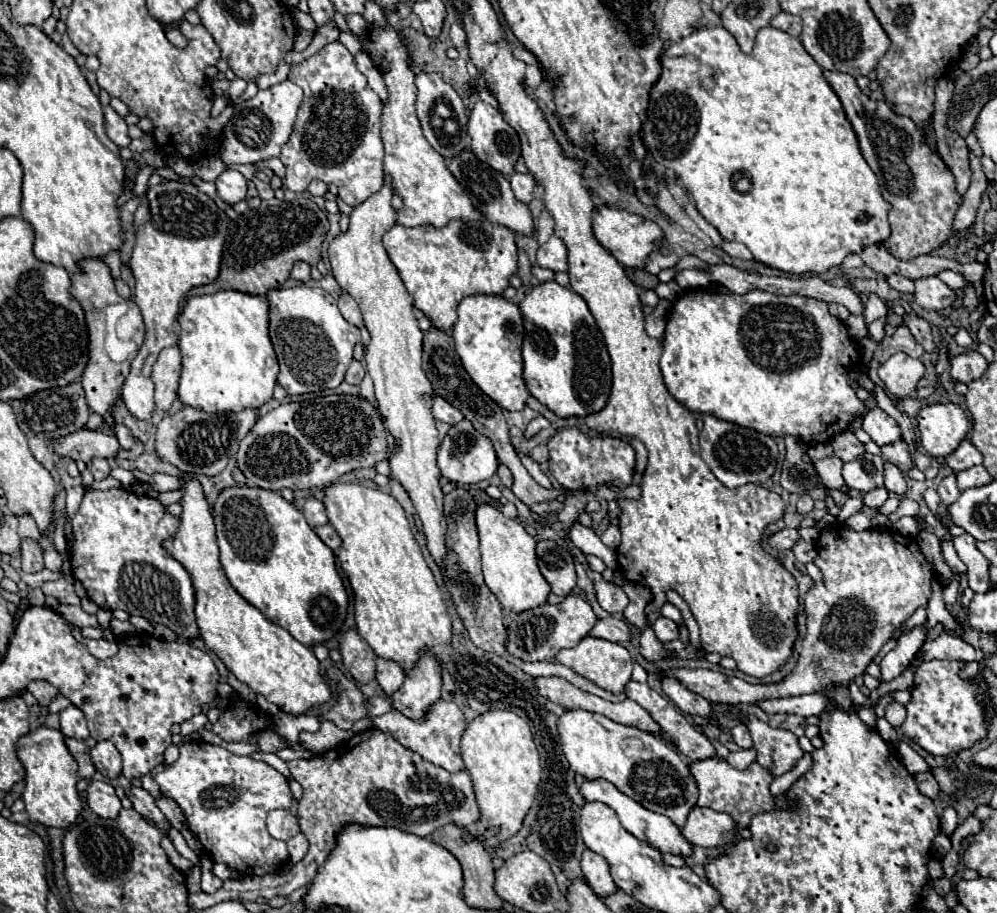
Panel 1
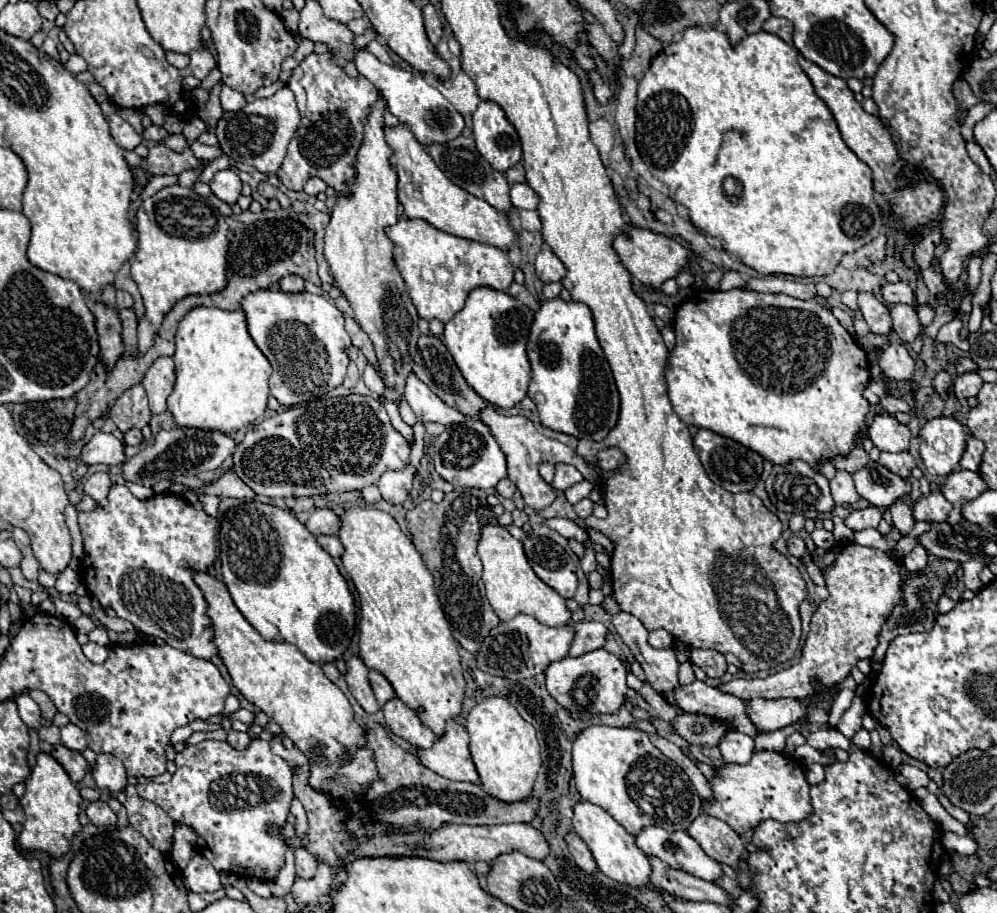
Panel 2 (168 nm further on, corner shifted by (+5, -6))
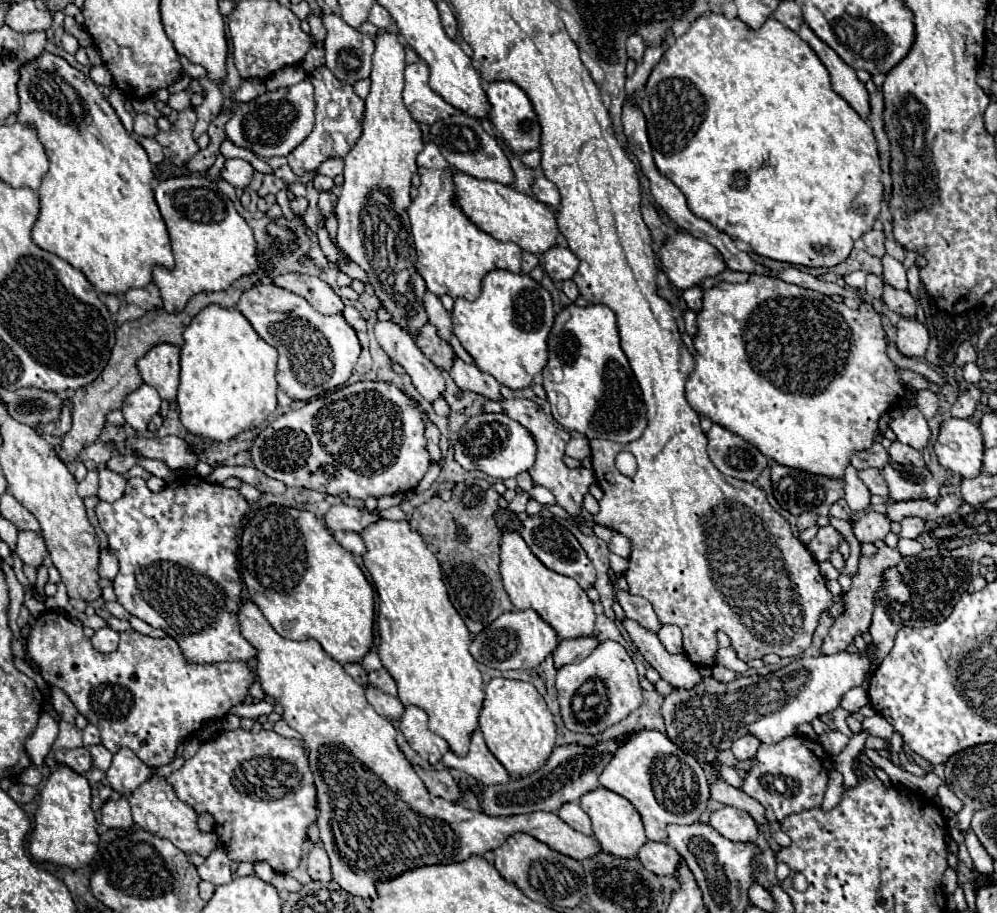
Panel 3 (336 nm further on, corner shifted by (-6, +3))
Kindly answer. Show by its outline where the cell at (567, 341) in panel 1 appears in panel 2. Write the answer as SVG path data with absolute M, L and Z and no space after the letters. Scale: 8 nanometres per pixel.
M546 299L534 313L526 353L532 365L528 397L536 403L540 423L574 437L604 439L618 421L618 391L594 333L592 313L584 303Z

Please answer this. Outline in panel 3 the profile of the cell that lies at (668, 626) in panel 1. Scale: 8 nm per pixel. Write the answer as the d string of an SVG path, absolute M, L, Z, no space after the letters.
M661 626L661 630L657 632L657 636L659 636L661 644L667 648L669 654L683 654L679 626Z

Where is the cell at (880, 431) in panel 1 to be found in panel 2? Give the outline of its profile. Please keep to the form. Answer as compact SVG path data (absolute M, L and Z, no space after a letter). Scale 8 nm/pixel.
M876 415L868 427L868 437L880 451L906 451L910 443L910 431L906 425L890 415Z

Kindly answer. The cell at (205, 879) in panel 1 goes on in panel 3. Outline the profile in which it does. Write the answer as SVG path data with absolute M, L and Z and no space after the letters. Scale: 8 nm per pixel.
M217 848L209 858L205 858L205 862L197 870L199 870L201 880L207 880L215 886L229 884L233 878L231 870L229 870L229 858L221 848Z

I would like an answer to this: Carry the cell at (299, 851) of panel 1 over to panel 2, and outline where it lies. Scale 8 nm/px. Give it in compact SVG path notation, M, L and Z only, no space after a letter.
M300 847L300 849L296 849L294 857L296 857L296 873L298 873L298 877L300 877L300 879L310 879L310 877L314 877L314 873L316 873L316 863L314 863L314 859L310 859L308 851L306 851L304 847Z

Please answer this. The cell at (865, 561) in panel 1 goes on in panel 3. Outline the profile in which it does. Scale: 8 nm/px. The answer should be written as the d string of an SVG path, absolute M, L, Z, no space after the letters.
M883 546L879 548L879 552L875 556L861 556L859 558L859 572L851 578L853 580L853 586L851 590L843 596L843 602L845 602L845 610L843 614L833 622L831 630L829 630L829 636L825 638L821 650L823 654L835 654L835 652L843 652L847 650L847 646L853 642L853 636L857 634L865 634L869 630L869 622L871 622L871 616L873 616L873 594L879 590L881 586L881 574L883 570L887 570L889 566L895 566L897 562L901 560L901 554L897 548L889 548L889 546Z

